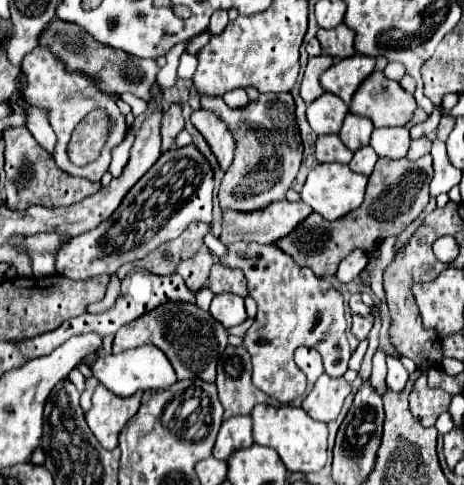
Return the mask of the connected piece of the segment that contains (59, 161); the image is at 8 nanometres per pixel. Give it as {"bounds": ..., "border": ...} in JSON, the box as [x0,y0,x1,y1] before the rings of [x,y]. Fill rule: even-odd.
{"bounds":[22,47,128,181],"border":[[[36,47],[30,55],[26,55],[26,59],[22,61],[22,71],[28,77],[28,89],[22,91],[24,99],[28,103],[32,103],[32,105],[42,107],[42,109],[50,109],[50,125],[52,125],[52,129],[54,129],[54,133],[58,137],[58,143],[54,147],[56,165],[62,171],[70,173],[70,175],[78,175],[78,177],[84,177],[84,179],[90,179],[90,181],[100,181],[100,177],[108,171],[112,147],[116,147],[122,141],[122,137],[126,135],[126,129],[128,129],[128,125],[124,123],[124,115],[116,107],[116,103],[110,99],[110,95],[98,91],[94,87],[94,81],[88,79],[86,75],[82,75],[82,73],[66,73],[62,63],[54,55],[50,55],[50,51],[46,51],[44,47]],[[94,109],[104,109],[108,113],[108,119],[110,119],[108,139],[100,156],[96,161],[90,163],[90,167],[76,167],[66,155],[66,145],[70,141],[70,135],[72,135],[74,127],[84,119],[84,115],[88,115]]]}

